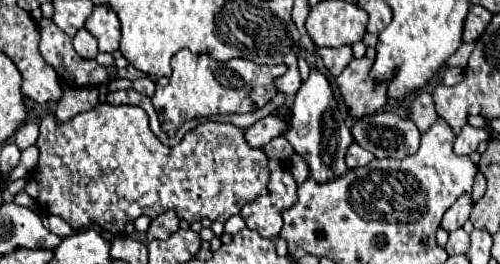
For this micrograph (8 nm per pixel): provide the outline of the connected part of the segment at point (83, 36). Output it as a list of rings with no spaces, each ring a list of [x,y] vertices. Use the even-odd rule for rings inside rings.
[[[80,28],[74,36],[74,48],[76,52],[82,56],[82,58],[96,58],[98,56],[98,44],[96,44],[96,38],[86,30],[86,28]]]

